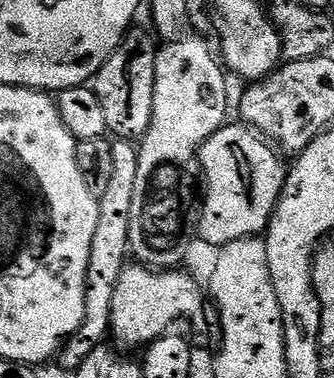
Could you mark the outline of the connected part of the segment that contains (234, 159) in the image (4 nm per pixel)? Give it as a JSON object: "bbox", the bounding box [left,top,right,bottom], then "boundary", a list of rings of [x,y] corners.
{"bbox":[197,125,287,249],"boundary":[[[223,125],[219,131],[212,133],[212,137],[208,137],[202,142],[202,148],[198,150],[198,159],[202,162],[202,173],[204,176],[204,198],[200,203],[200,214],[198,217],[198,233],[197,238],[202,239],[208,246],[213,249],[221,249],[224,245],[228,245],[232,241],[240,241],[241,239],[253,239],[261,236],[266,228],[270,226],[270,218],[274,216],[274,210],[278,208],[278,198],[282,196],[282,190],[286,184],[287,164],[282,164],[283,156],[263,136],[257,131],[245,126],[237,125],[238,127],[230,127],[231,125]]]}

